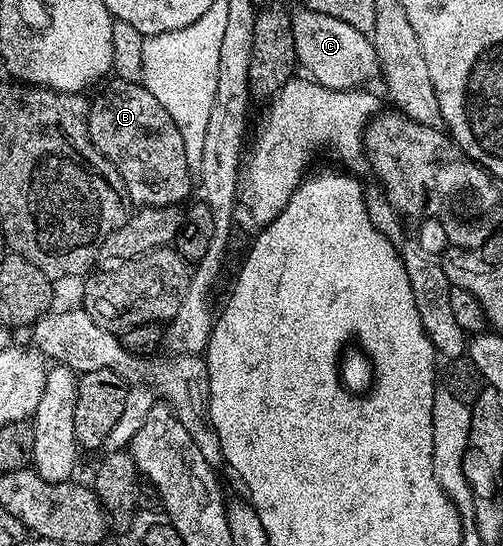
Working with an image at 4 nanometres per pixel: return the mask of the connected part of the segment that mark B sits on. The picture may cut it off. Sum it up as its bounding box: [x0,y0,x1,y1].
[86,78,192,208]

